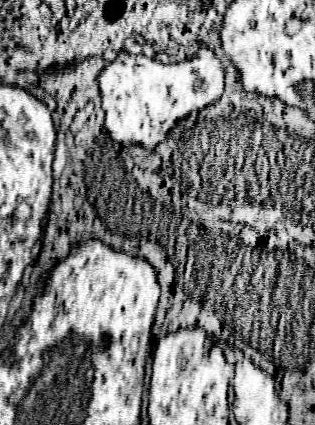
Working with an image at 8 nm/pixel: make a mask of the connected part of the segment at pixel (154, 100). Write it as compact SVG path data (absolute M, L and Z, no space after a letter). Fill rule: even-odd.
M201 44L197 56L179 64L161 64L143 54L135 56L135 54L119 52L117 58L101 72L99 88L103 96L105 128L111 139L125 146L141 144L143 148L153 150L157 144L167 140L167 134L177 126L177 122L185 120L191 112L205 108L223 94L223 64L205 44Z

